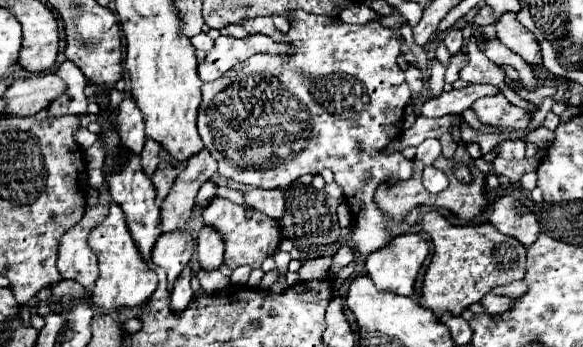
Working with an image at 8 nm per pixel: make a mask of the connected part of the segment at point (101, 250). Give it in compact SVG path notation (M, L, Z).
M111 205L107 219L97 229L91 231L89 245L99 257L99 279L91 293L93 305L103 307L107 311L139 307L157 289L157 275L141 259L139 249L135 247L135 243L129 235L129 229L125 225L125 217L123 217L123 211L119 205Z

